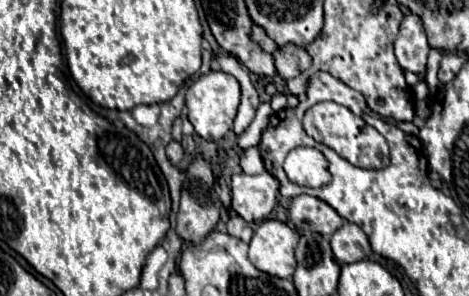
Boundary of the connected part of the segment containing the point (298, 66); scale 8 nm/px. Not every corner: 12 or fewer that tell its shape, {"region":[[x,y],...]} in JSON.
{"region":[[300,46],[278,48],[276,70],[284,80],[308,70],[312,58]]}

